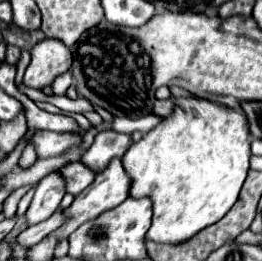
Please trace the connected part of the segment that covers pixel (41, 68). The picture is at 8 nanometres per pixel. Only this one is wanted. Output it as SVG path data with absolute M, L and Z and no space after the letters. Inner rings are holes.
M44 37L30 51L30 65L24 73L24 83L28 87L44 89L54 81L58 73L64 73L72 65L70 49L56 37Z

